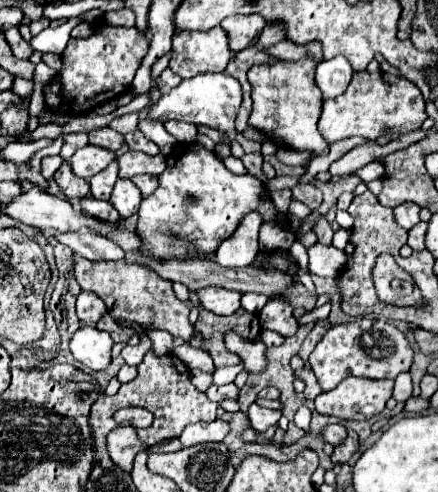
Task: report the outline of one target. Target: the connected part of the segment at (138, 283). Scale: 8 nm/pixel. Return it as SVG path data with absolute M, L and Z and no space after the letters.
M74 256L74 270L80 288L98 294L106 302L108 312L116 322L128 320L144 330L166 330L172 334L172 338L182 338L186 344L200 338L194 324L188 320L190 300L178 300L172 292L172 282L158 278L158 274L154 274L148 266L136 262L130 264L124 260L90 262L82 256Z

